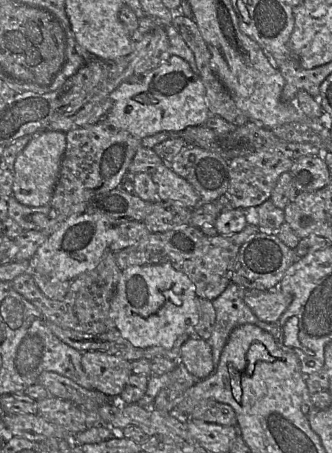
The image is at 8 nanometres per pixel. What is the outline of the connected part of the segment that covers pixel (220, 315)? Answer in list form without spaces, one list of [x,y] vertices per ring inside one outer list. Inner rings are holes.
[[[234,283],[214,300],[212,305],[216,312],[215,326],[211,337],[207,340],[213,355],[214,371],[216,371],[221,353],[231,332],[243,324],[254,324],[270,333],[278,344],[279,329],[276,323],[267,323],[259,320],[244,301],[246,290]]]

